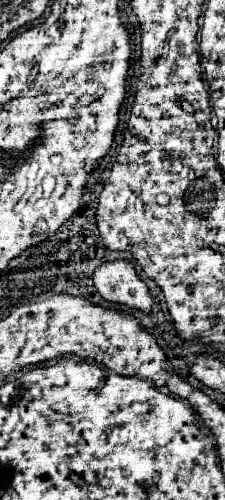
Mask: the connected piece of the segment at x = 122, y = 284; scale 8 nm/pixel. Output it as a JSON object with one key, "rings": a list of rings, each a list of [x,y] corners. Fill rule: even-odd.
{"rings":[[[111,260],[97,266],[93,272],[93,284],[103,300],[139,308],[143,312],[151,310],[151,296],[147,284],[137,276],[133,264],[127,260]]]}

